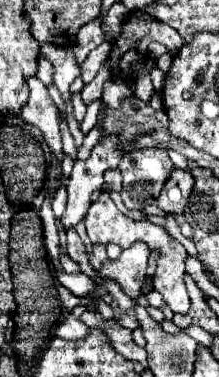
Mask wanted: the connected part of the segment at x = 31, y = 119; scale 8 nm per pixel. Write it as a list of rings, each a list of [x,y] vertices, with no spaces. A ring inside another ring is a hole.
[[[30,78],[28,86],[30,86],[30,100],[20,110],[20,118],[24,120],[24,124],[34,126],[42,132],[44,144],[50,148],[52,158],[60,162],[64,152],[58,128],[58,108],[50,98],[48,88],[38,78]]]

